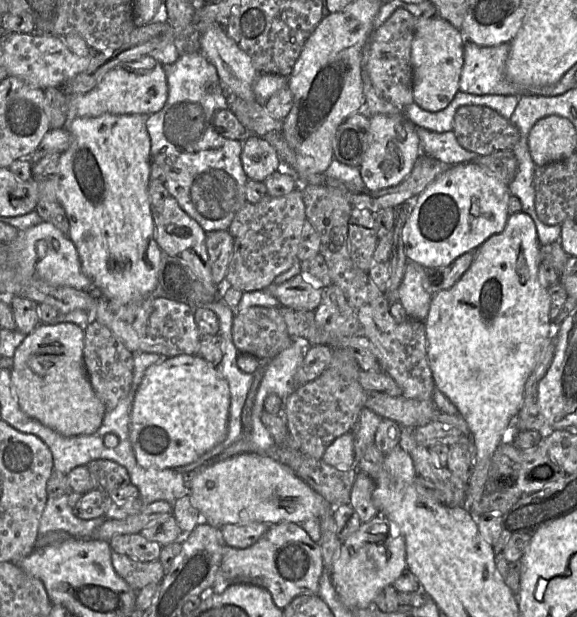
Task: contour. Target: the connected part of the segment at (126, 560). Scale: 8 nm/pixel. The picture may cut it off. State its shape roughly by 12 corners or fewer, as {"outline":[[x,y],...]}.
{"outline":[[114,551],[117,575],[135,593],[159,584],[166,573],[159,560],[140,562]]}

